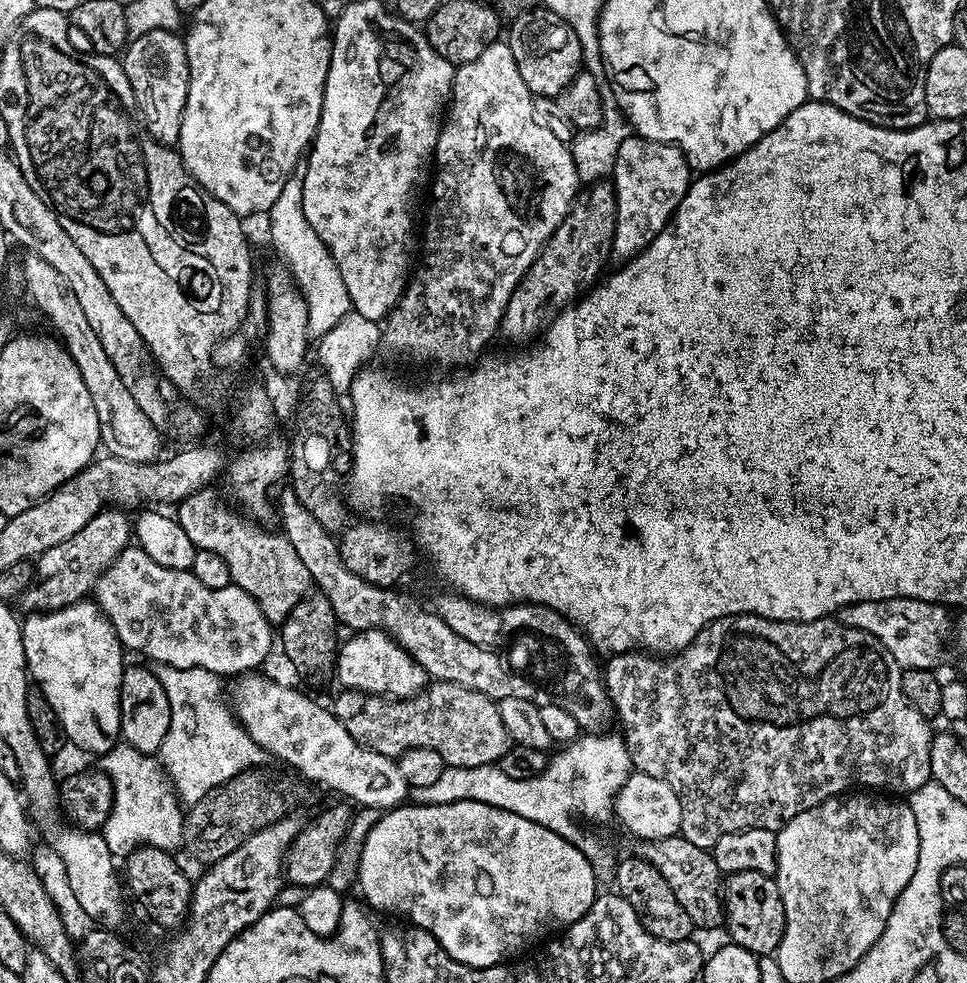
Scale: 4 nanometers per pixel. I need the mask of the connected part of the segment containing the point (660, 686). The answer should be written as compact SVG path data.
M724 616L720 620L715 620L709 624L707 628L703 628L694 638L694 642L690 642L690 646L686 646L681 652L669 655L667 658L657 658L655 655L649 654L644 650L633 650L630 652L618 652L611 657L612 661L608 665L604 664L602 668L603 683L607 691L607 699L610 701L611 707L616 707L616 712L620 715L620 724L624 727L622 731L622 739L628 748L628 754L632 759L632 767L637 772L645 772L654 778L662 778L662 782L666 782L670 786L670 790L674 790L674 794L678 794L678 802L682 806L682 822L680 823L679 835L686 838L686 842L694 842L694 846L699 848L707 848L711 850L716 845L716 840L722 838L722 834L734 834L742 830L750 830L751 828L761 828L762 830L770 830L777 833L786 826L786 822L790 822L790 818L794 818L798 814L802 814L802 810L810 810L814 806L818 806L822 802L826 802L831 796L839 796L847 793L855 784L861 784L864 790L883 790L888 794L911 794L917 792L922 785L932 780L930 768L930 748L934 735L934 728L927 719L912 704L909 704L904 698L902 692L902 682L900 681L900 673L902 671L897 664L894 654L890 654L890 650L886 650L886 646L882 646L882 642L878 642L878 638L874 638L874 634L866 634L866 630L858 630L854 626L846 626L840 623L836 618L825 618L823 620L771 620L770 618L762 618L761 616Z

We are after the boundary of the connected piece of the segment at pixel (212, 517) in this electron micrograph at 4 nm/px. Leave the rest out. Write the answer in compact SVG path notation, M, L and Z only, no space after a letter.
M212 486L205 487L193 496L186 497L178 504L174 515L182 530L190 534L190 542L194 542L199 550L218 554L222 562L230 566L232 583L246 590L246 594L258 602L258 608L262 614L266 614L268 621L273 626L279 626L284 623L290 610L294 610L296 603L313 591L310 570L306 570L306 562L298 558L294 546L290 546L283 534L279 531L267 532L264 529L267 527L237 510L214 489Z

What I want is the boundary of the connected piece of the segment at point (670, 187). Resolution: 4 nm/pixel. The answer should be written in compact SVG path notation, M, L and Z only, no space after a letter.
M628 135L622 146L618 146L618 154L610 177L612 189L616 192L616 233L612 243L612 256L620 259L620 262L627 262L648 248L650 242L654 242L658 233L668 225L693 179L693 169L688 167L682 150L676 145L647 140L645 136Z

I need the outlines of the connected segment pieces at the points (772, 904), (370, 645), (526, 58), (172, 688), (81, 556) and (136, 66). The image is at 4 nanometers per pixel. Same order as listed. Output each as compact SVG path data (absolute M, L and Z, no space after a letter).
M740 871L731 873L723 883L722 899L725 907L724 928L731 943L750 950L760 958L775 953L781 944L786 928L786 910L778 892L773 875L760 871Z
M382 631L357 632L339 645L336 664L348 664L347 687L353 692L369 692L371 696L403 698L414 696L422 687L422 673L414 658L391 636Z
M533 10L523 12L511 17L509 26L506 28L506 43L510 46L510 54L514 54L514 62L518 66L518 74L522 74L522 82L532 91L533 97L546 96L555 98L560 95L560 91L571 82L582 70L584 55L578 34L558 14L547 10Z
M161 664L155 669L158 682L162 682L162 690L166 690L166 699L170 702L170 728L166 730L166 738L158 753L158 760L167 773L167 779L175 789L176 795L185 805L192 805L201 800L210 790L219 784L225 784L239 772L255 769L266 760L264 749L260 748L250 738L250 734L236 719L226 692L220 689L221 677L210 670L201 668L175 668L169 664Z
M109 506L90 519L86 526L56 546L35 557L36 573L34 582L19 598L19 607L25 608L25 613L53 612L55 608L65 608L70 604L81 603L84 596L93 591L98 578L116 561L118 554L129 547L134 536L134 524L127 511L116 506Z
M150 30L141 36L132 36L123 49L122 63L126 78L134 90L144 131L159 144L179 145L182 114L186 110L188 97L188 59L183 39L170 30Z

